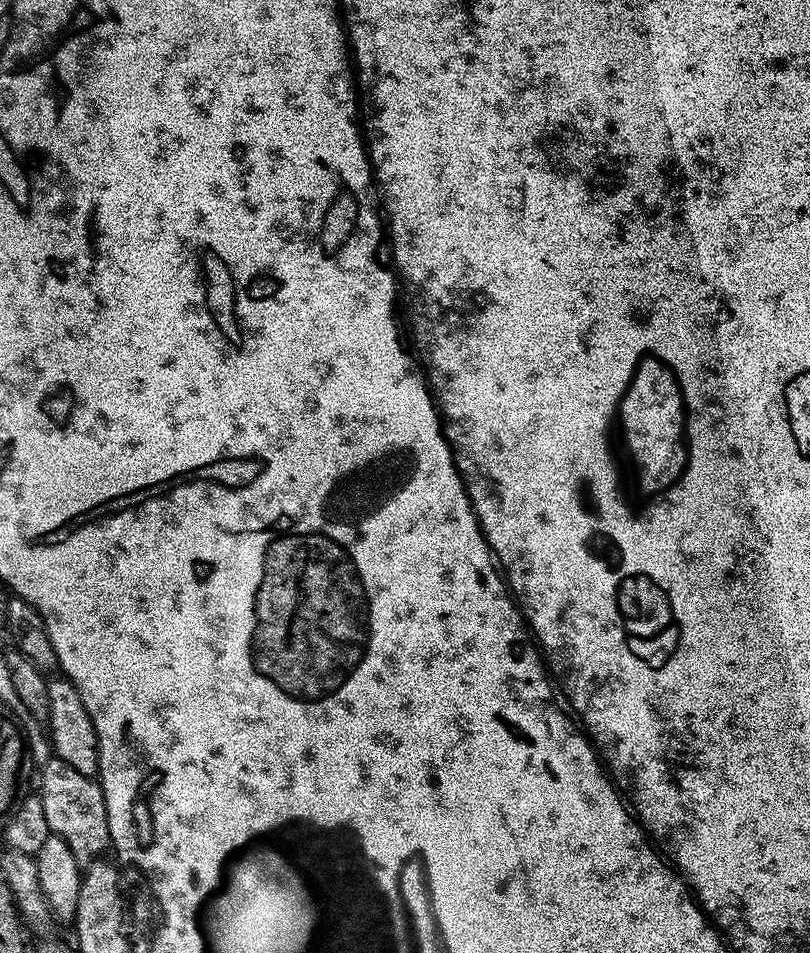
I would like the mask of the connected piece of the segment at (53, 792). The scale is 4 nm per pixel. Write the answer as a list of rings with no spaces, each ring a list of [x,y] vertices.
[[[55,758],[47,760],[39,771],[38,798],[42,802],[42,810],[46,813],[49,833],[62,838],[66,846],[70,846],[70,854],[74,854],[81,866],[87,866],[93,860],[103,857],[107,853],[104,851],[109,851],[110,841],[106,798],[100,788],[99,779],[78,774],[74,766],[66,766],[66,762]]]

